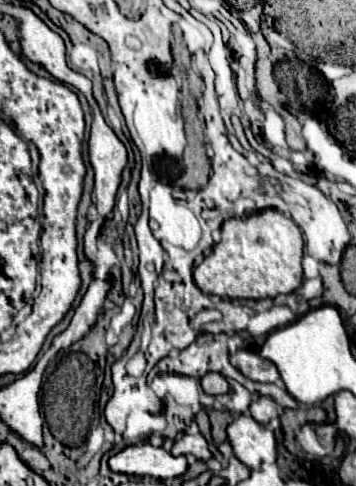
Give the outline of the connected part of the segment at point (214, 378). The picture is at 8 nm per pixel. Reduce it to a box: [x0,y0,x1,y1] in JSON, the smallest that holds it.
[200,372,228,396]

